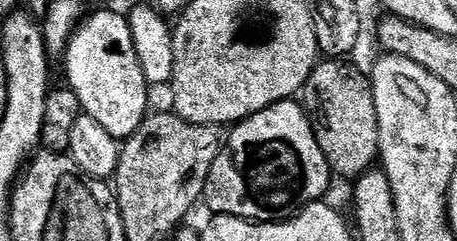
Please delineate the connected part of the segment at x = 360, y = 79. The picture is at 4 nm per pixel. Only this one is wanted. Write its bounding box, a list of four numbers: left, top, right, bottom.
[301,58,379,181]

